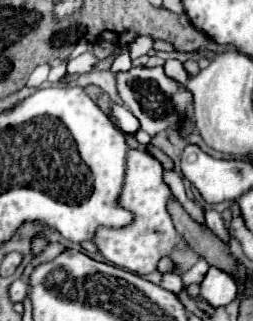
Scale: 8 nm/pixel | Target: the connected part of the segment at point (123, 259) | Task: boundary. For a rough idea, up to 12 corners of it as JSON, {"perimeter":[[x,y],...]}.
{"perimeter":[[129,149],[119,203],[135,219],[97,229],[105,261],[147,275],[177,245],[161,163]]}

